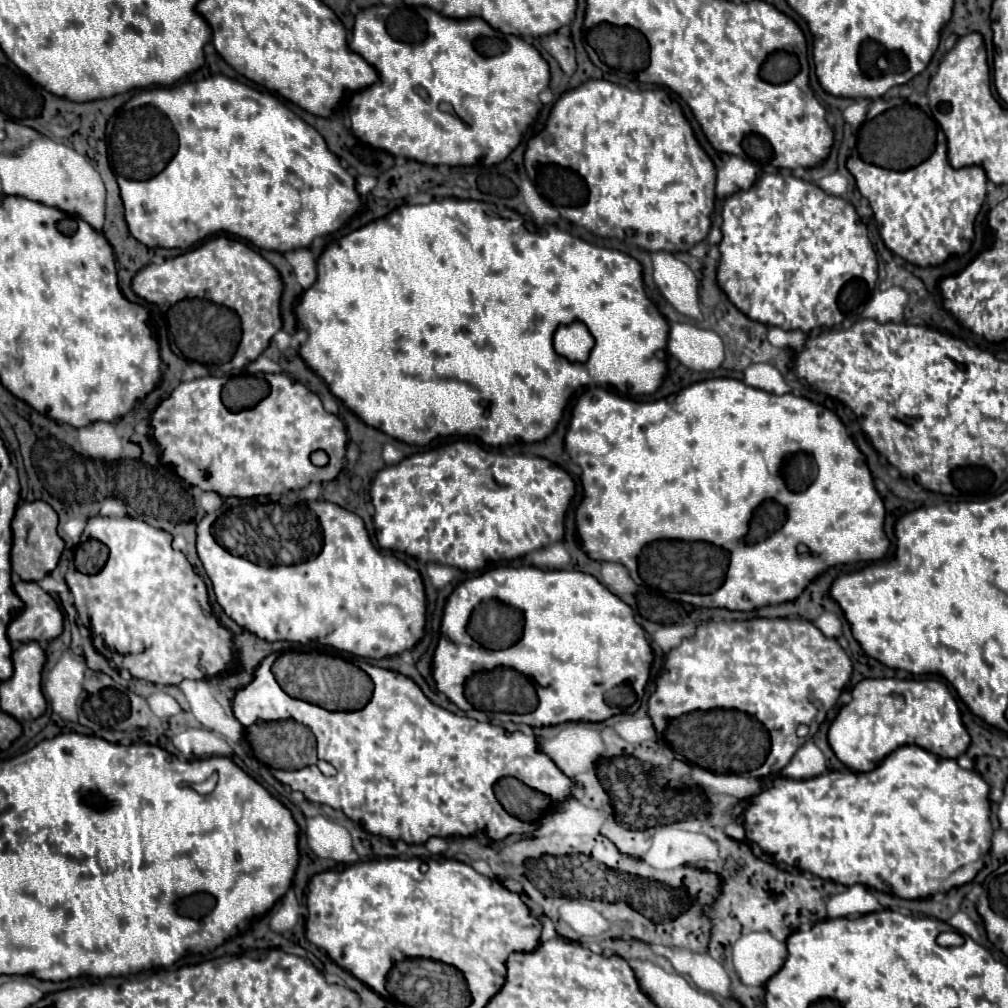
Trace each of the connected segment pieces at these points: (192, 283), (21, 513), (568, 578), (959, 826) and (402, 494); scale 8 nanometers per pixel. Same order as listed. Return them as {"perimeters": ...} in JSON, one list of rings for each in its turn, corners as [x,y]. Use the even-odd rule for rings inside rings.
{"perimeters":[[[[217,236],[187,254],[165,260],[163,264],[149,264],[149,268],[143,268],[133,278],[133,290],[137,296],[159,306],[171,306],[185,298],[207,298],[235,310],[243,320],[243,338],[233,360],[221,368],[227,374],[241,372],[247,364],[257,360],[257,356],[269,346],[271,338],[283,326],[283,282],[279,272],[259,252],[231,236]]],[[[43,500],[27,502],[17,508],[17,514],[13,518],[13,550],[11,550],[11,566],[13,572],[21,576],[21,580],[29,582],[39,582],[43,580],[49,572],[55,570],[59,556],[65,548],[63,538],[57,534],[57,524],[59,516],[57,512]]],[[[501,566],[461,582],[449,596],[445,606],[445,616],[441,622],[441,638],[433,658],[433,678],[437,682],[439,692],[443,692],[453,704],[457,704],[468,715],[474,715],[474,718],[480,722],[483,722],[483,712],[479,710],[487,710],[487,712],[523,714],[523,724],[529,726],[555,726],[563,722],[603,722],[615,714],[621,714],[623,708],[611,708],[605,704],[603,700],[605,692],[627,680],[641,696],[641,692],[649,682],[651,664],[653,664],[653,650],[645,638],[645,630],[635,622],[633,610],[621,598],[613,596],[595,576],[577,570],[539,570],[533,566],[519,566],[519,568]],[[485,598],[499,598],[501,602],[517,606],[525,612],[525,630],[515,646],[497,652],[485,650],[467,634],[465,630],[467,620],[473,608]]],[[[901,746],[895,752],[891,752],[875,770],[865,772],[865,774],[855,774],[855,772],[829,772],[811,780],[785,780],[785,778],[777,778],[773,780],[767,790],[755,794],[749,798],[749,810],[747,810],[747,818],[745,818],[745,830],[747,830],[747,840],[753,844],[759,844],[763,848],[763,852],[769,852],[775,856],[777,862],[785,862],[789,866],[799,866],[799,870],[811,872],[819,878],[825,880],[833,880],[837,884],[843,886],[853,886],[853,884],[863,884],[867,888],[879,890],[879,892],[887,892],[887,894],[895,894],[901,898],[913,898],[913,900],[925,900],[931,894],[937,892],[949,892],[951,888],[963,886],[967,882],[971,882],[977,872],[985,866],[983,864],[973,864],[977,862],[981,856],[985,856],[991,850],[991,836],[993,836],[993,828],[991,828],[991,802],[989,802],[989,784],[981,778],[981,774],[977,774],[975,770],[965,770],[957,764],[957,760],[951,758],[939,758],[919,746]]],[[[453,442],[437,450],[413,454],[395,466],[385,466],[377,472],[371,486],[379,546],[417,556],[421,562],[437,562],[465,572],[477,572],[491,562],[515,560],[527,552],[561,542],[565,536],[565,514],[575,494],[575,482],[551,460],[527,457],[509,458],[487,452],[475,442]]]]}

